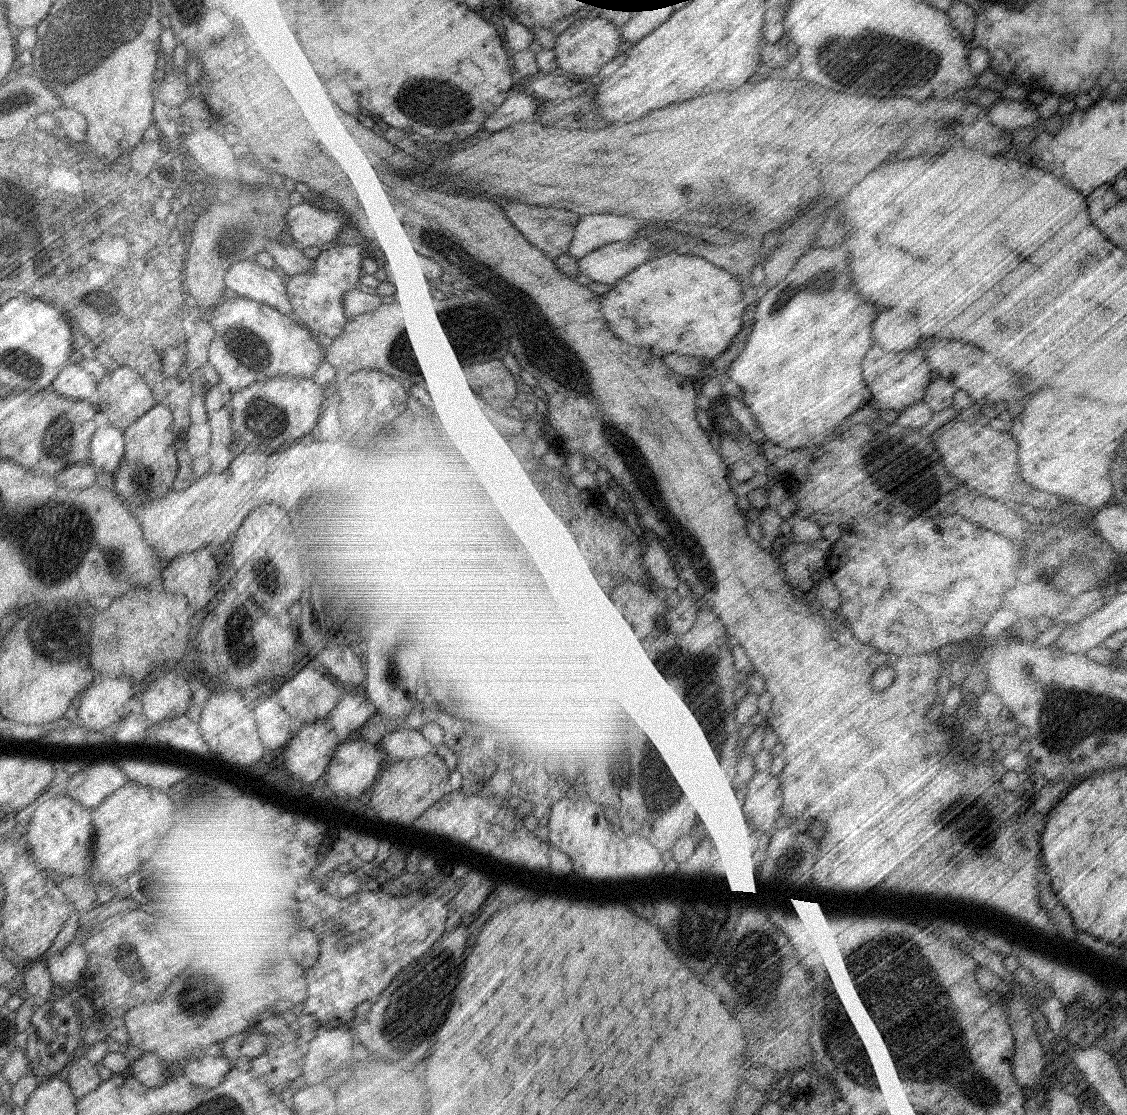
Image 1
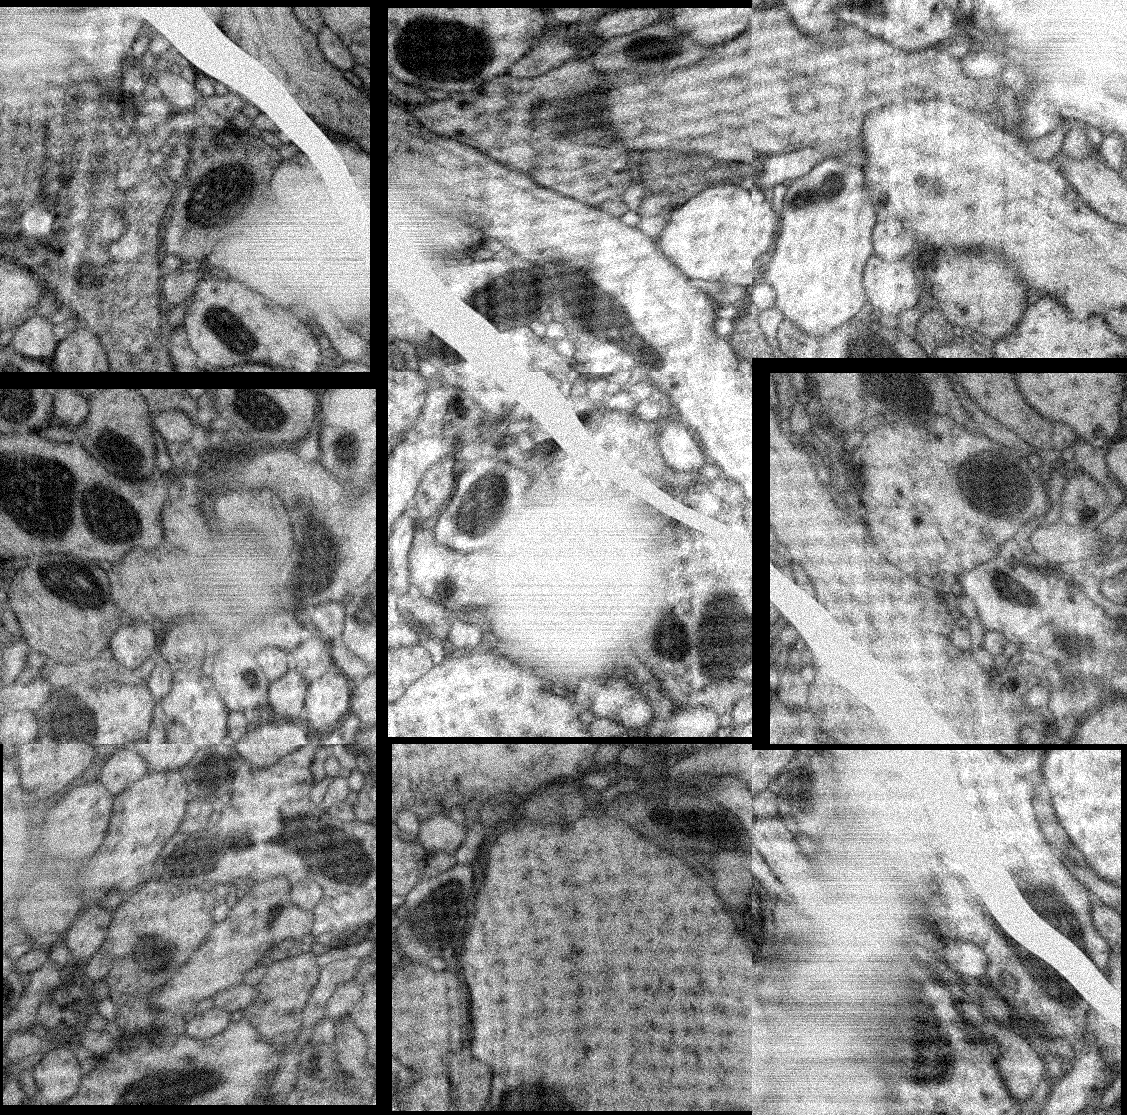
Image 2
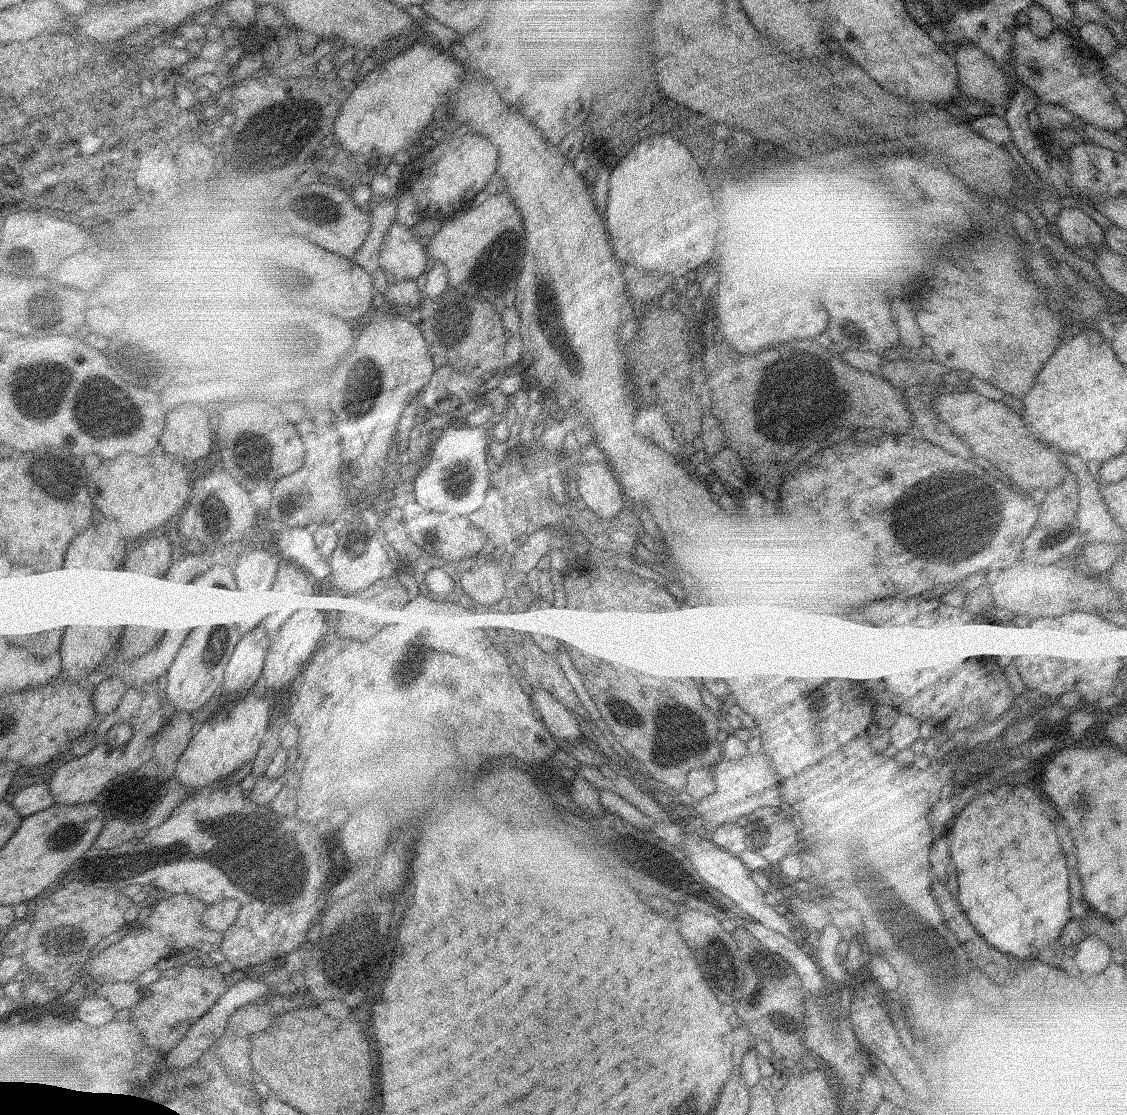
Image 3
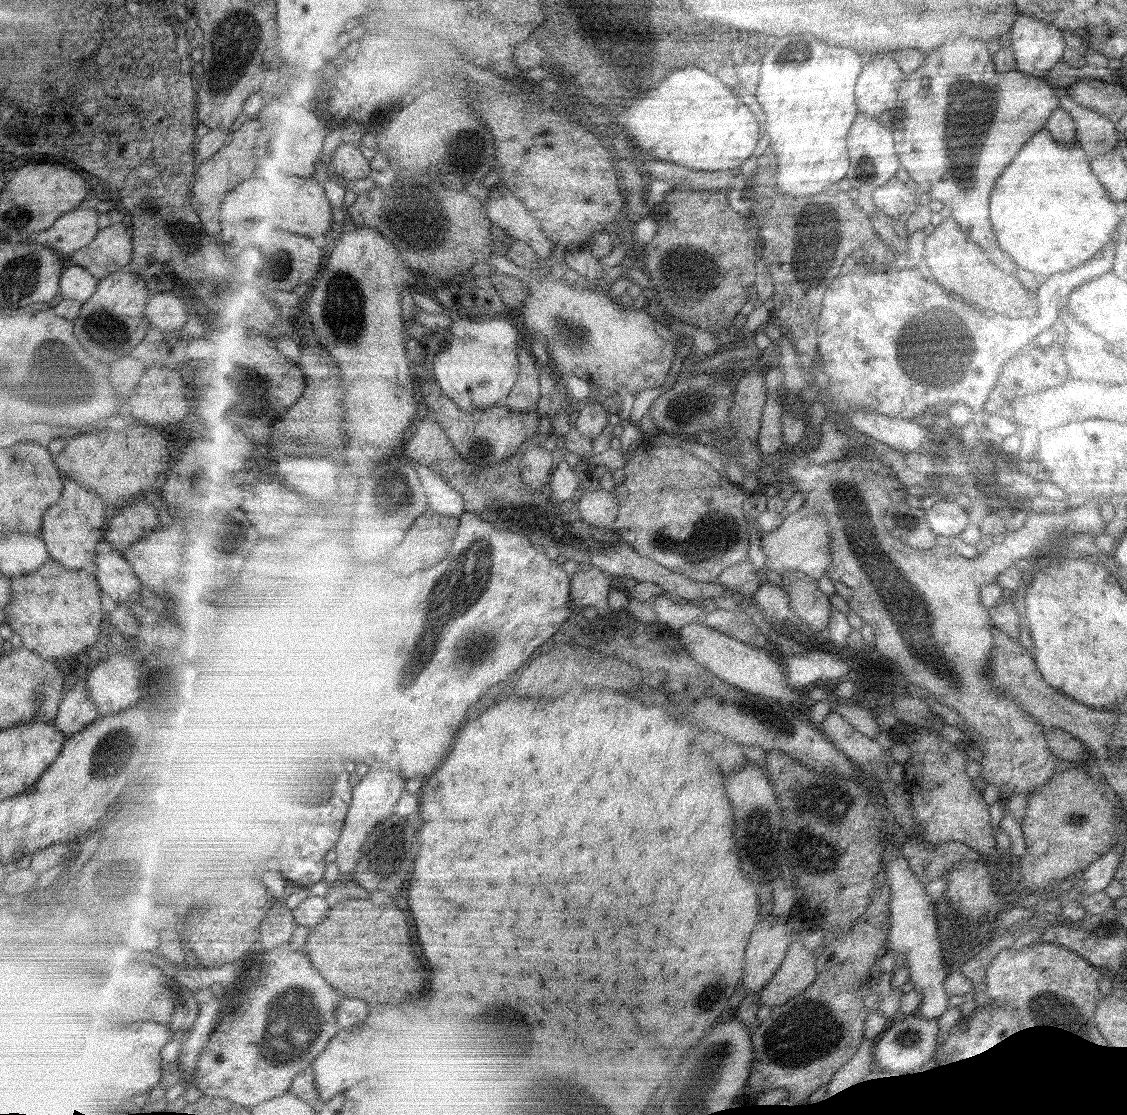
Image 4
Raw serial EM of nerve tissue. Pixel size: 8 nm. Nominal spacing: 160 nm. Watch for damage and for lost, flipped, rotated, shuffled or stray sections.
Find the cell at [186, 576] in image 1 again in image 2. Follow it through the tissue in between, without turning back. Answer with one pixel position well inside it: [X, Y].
[187, 528]

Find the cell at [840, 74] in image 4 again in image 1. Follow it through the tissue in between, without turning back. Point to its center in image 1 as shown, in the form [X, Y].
[799, 371]

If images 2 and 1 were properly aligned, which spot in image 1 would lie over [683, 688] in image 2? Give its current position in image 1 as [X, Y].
[634, 830]

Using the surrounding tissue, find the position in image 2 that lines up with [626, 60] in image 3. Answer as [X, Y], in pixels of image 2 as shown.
[681, 134]

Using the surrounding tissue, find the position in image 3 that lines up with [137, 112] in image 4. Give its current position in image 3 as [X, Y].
[140, 174]

